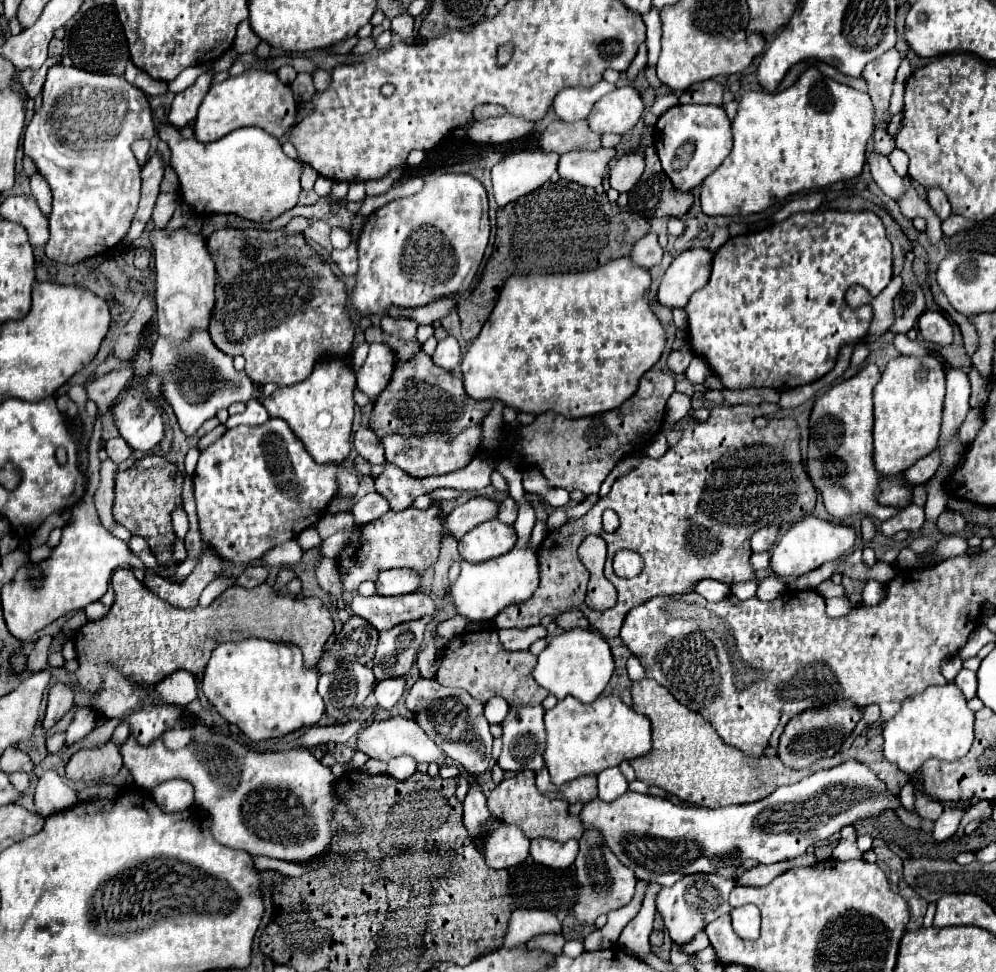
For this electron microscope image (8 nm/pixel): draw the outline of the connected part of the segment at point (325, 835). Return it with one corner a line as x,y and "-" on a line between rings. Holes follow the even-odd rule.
186,722
186,726
178,726
178,730
168,730
154,746
138,746
134,738
128,738
120,746
120,754
124,758
124,766
134,776
134,782
146,790
154,786
182,778
194,786
196,806
206,810
212,818
210,834
216,842
246,850
252,856
270,856
286,862
306,862
324,854
330,848
332,838
338,832
356,832
358,824
352,820
346,806
342,806
334,796
334,782
330,768
320,764
308,750
292,748
286,752
254,752
246,746
234,742
232,738
222,736
214,728
206,730
202,722
-
186,730
190,730
192,738
186,744

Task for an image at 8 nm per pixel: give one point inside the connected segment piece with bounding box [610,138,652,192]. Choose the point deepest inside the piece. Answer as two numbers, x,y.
628,168

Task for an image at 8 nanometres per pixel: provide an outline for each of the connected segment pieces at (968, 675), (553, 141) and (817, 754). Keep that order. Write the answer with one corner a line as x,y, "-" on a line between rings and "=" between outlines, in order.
960,670
960,674
956,676
954,684
962,690
962,694
970,700
976,696
976,688
978,688
978,678
976,678
976,672
970,672
970,670
=
556,120
548,124
546,132
540,136
540,148
544,152
556,154
564,154
570,150
598,150
600,136
586,126
586,120
582,122
=
838,702
838,706
820,706
814,710
806,710
798,714
798,718
792,718
786,724
780,736
778,756
788,768
794,768
794,770
808,768
816,760
834,756
840,750
842,742
852,734
860,718
862,718
862,710
854,710
854,706
842,706
842,702

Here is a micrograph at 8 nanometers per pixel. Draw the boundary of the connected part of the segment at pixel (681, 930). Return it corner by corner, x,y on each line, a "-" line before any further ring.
688,874
672,886
662,886
656,894
656,910
662,916
664,926
670,932
670,938
678,944
686,944
708,922
726,914
730,910
728,894
734,886
736,882
732,878
724,878
718,874

